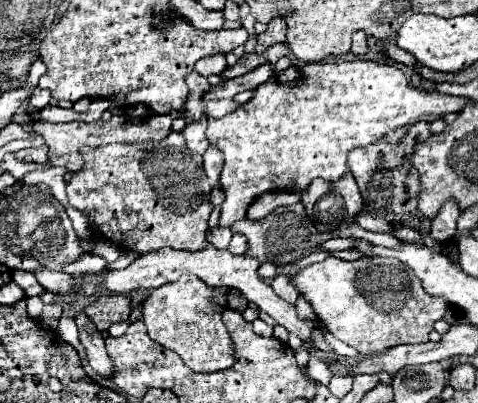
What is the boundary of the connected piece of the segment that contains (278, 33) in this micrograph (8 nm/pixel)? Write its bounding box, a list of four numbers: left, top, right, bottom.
[256,17,286,53]

